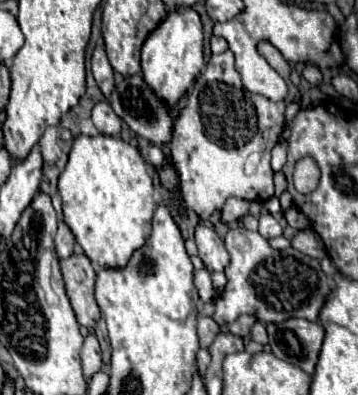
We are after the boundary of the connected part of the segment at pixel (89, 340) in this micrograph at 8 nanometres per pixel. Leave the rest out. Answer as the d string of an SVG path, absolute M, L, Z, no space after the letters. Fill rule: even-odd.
M93 333L85 337L83 349L81 349L81 361L83 361L83 373L85 377L91 377L93 373L103 369L103 359L101 359L101 347L99 341Z

